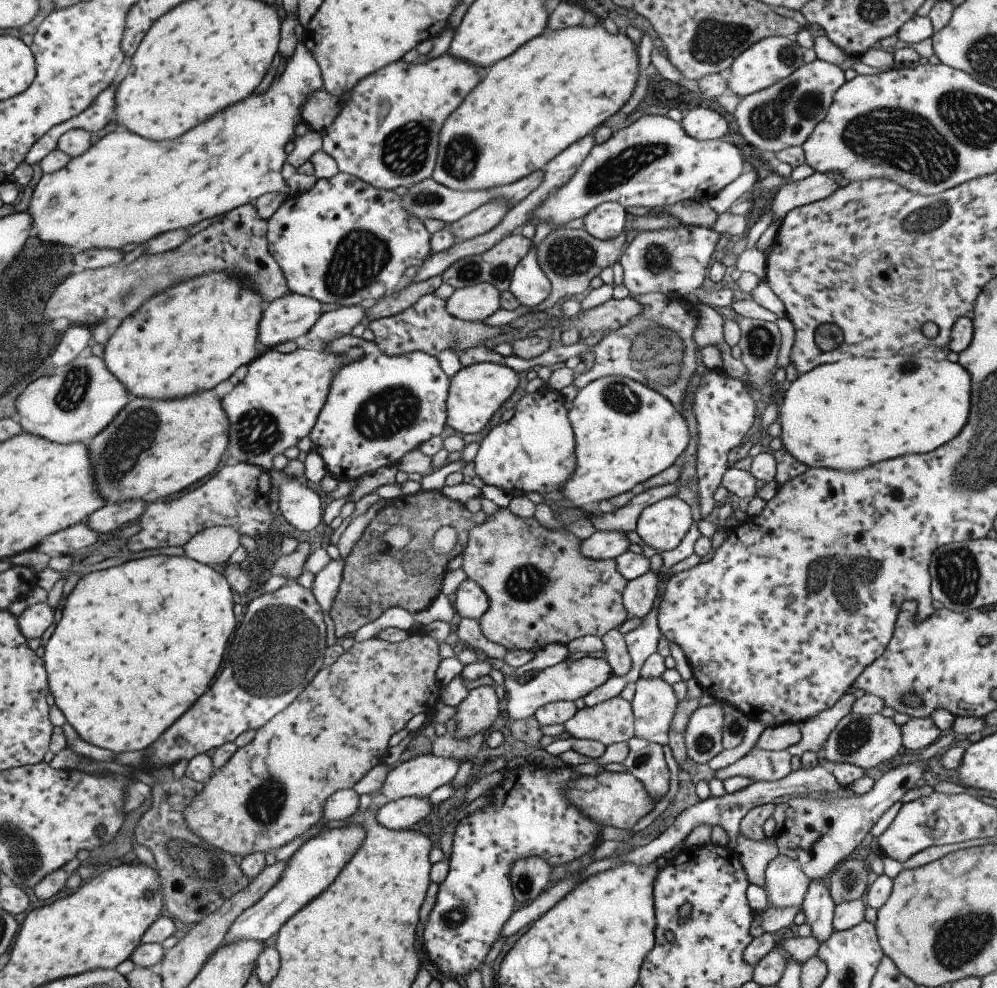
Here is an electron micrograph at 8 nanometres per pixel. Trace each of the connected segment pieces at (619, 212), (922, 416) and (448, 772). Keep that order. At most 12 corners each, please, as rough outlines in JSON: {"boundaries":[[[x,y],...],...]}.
{"boundaries":[[[613,201],[582,217],[583,229],[601,241],[623,232],[627,211]],[[847,358],[778,408],[806,467],[935,450],[969,416],[959,363]],[[432,753],[393,765],[380,792],[428,797],[451,781],[455,758]]]}

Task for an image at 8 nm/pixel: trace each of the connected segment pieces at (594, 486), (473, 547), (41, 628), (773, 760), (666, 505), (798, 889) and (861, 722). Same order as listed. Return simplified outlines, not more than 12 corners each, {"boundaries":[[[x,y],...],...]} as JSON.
{"boundaries":[[[623,376],[577,389],[562,504],[630,491],[689,442],[667,398]],[[507,507],[460,568],[481,634],[535,652],[629,618],[615,560]],[[47,602],[27,606],[16,618],[25,638],[46,637],[55,609]],[[753,747],[713,778],[777,781],[791,772],[786,750]],[[686,500],[647,506],[634,530],[645,546],[675,548],[691,524]],[[781,853],[767,863],[766,902],[799,906],[809,880]],[[849,712],[823,754],[863,770],[897,759],[901,728],[892,718]]]}

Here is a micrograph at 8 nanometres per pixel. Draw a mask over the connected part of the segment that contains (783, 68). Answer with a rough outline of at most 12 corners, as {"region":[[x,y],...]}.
{"region":[[785,37],[748,46],[727,69],[738,98],[802,65],[804,49]]}

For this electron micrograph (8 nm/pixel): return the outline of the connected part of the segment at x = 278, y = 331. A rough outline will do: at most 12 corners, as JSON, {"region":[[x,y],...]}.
{"region":[[297,293],[264,305],[257,344],[305,336],[321,302]]}

